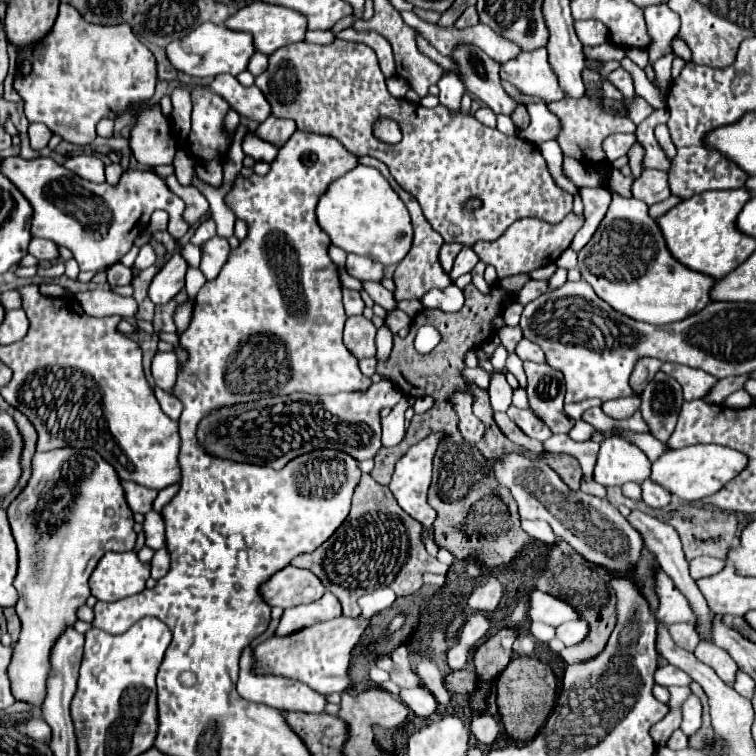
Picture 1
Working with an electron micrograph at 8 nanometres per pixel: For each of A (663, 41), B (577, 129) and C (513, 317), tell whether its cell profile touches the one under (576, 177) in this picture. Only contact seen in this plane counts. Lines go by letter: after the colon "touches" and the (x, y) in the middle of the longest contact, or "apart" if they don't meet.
A: apart
B: touches (579, 159)
C: apart

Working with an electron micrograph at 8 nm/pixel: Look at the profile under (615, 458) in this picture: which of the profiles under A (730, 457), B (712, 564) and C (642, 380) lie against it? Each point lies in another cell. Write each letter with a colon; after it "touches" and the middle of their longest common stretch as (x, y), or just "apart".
A: touches (650, 469)
B: apart
C: apart

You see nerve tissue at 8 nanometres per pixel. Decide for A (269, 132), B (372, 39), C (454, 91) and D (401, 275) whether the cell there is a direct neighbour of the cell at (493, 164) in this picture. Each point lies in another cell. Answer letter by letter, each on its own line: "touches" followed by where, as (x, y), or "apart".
A: touches (286, 117)
B: touches (370, 48)
C: touches (448, 111)
D: touches (422, 211)

